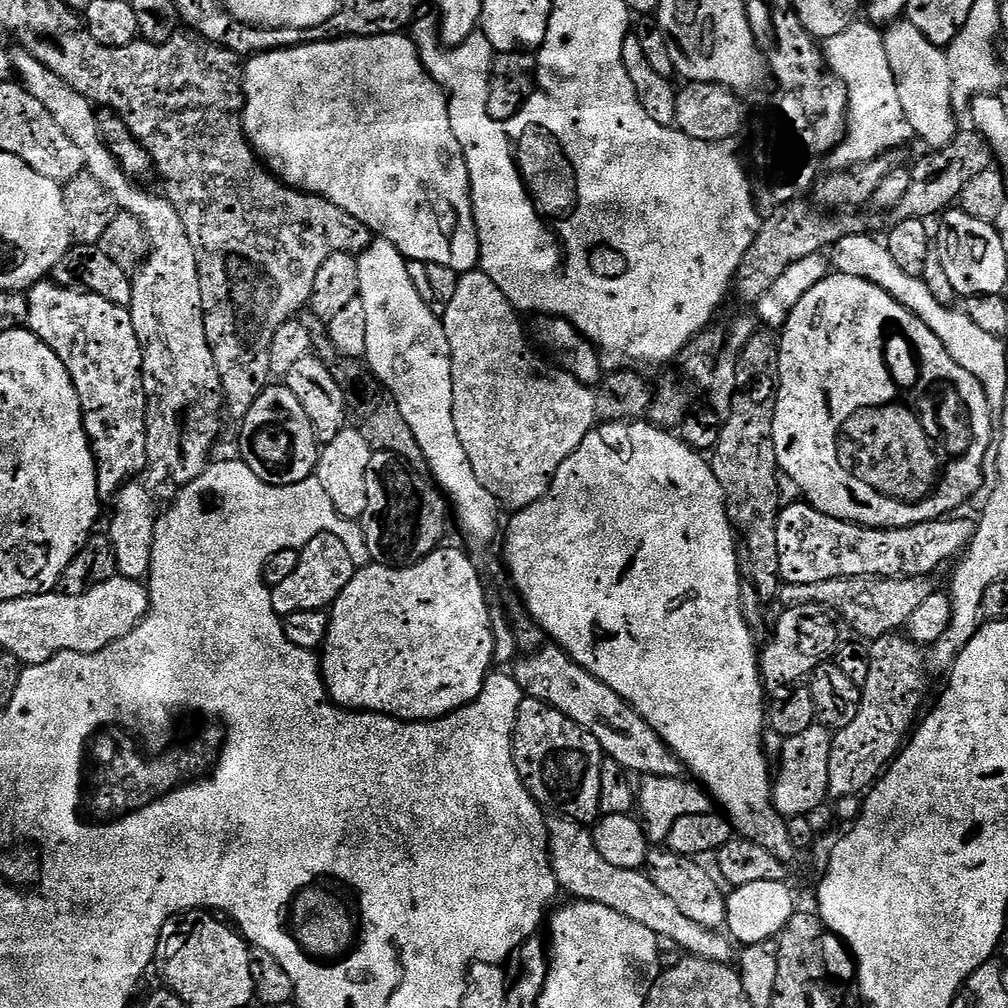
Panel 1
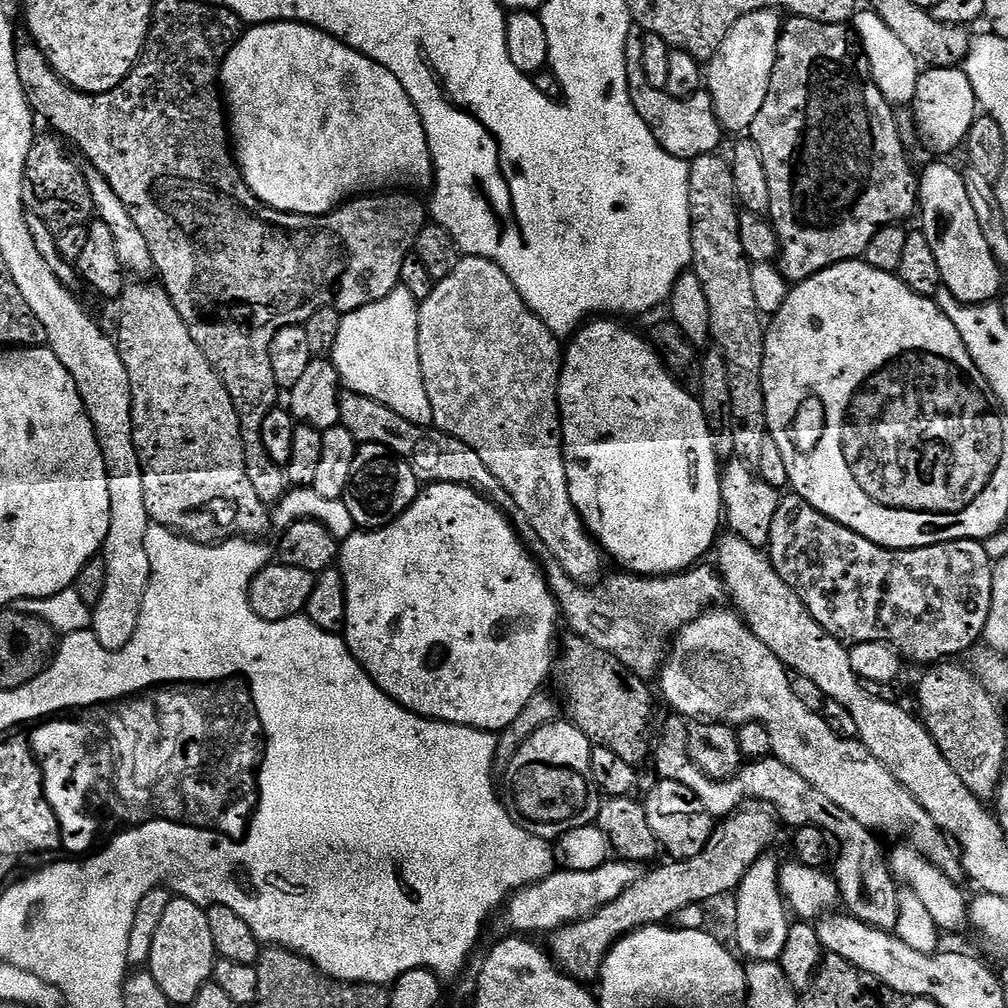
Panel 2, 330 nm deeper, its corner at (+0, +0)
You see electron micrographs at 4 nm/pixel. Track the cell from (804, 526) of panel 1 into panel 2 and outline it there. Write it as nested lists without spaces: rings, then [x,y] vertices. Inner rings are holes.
[[[788,494],[781,499],[774,514],[773,525],[770,526],[769,540],[766,551],[771,559],[774,570],[782,579],[796,591],[800,601],[808,607],[808,612],[826,629],[835,640],[845,646],[865,644],[866,642],[880,642],[891,644],[905,661],[913,660],[923,666],[935,666],[949,658],[956,658],[959,652],[967,653],[984,635],[984,627],[990,618],[990,602],[992,601],[992,565],[994,563],[987,556],[983,543],[978,540],[955,540],[938,546],[925,548],[883,548],[866,538],[862,538],[854,530],[834,522],[829,516],[823,516],[817,508],[810,506],[802,497]]]

